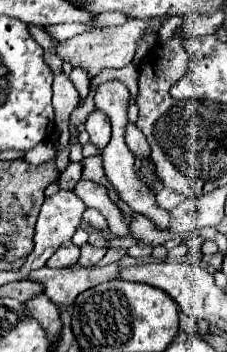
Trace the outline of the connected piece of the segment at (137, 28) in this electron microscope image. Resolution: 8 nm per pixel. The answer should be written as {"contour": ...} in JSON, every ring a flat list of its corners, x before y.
{"contour":[[156,17,156,19,128,19,126,25,122,27,106,27,106,29,92,29,92,31,84,31,72,39,60,41,56,47,56,55,70,63,72,67,80,67,82,71,86,71,88,77,96,77,100,71,110,69,110,67,124,67,134,59,136,53,136,43,138,39,146,33,146,31,158,31,158,27,162,25,164,17]]}

